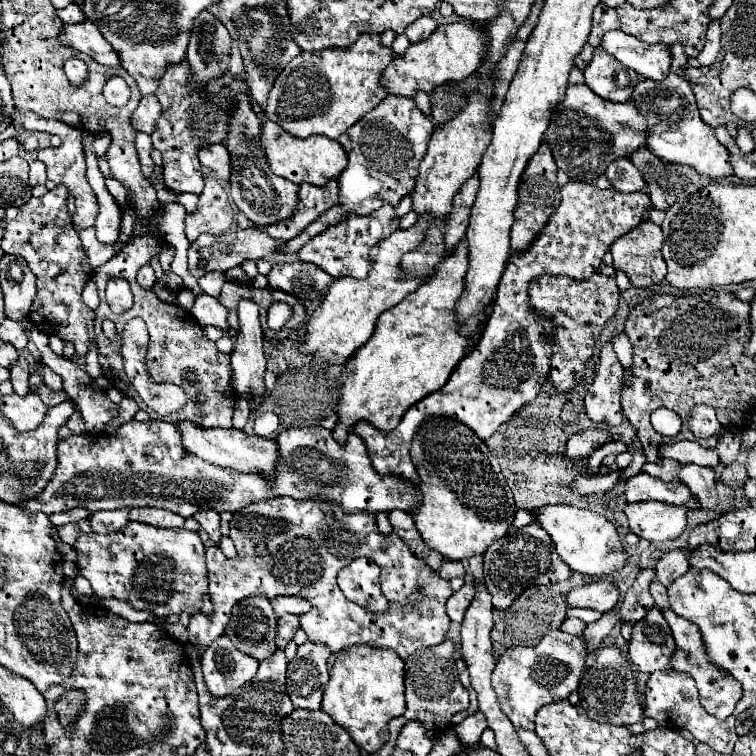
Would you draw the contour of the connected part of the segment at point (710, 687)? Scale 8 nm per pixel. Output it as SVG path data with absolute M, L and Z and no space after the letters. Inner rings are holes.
M665 610L663 616L665 616L665 620L669 622L671 632L673 632L673 638L675 638L675 644L677 644L675 654L671 656L671 662L669 662L671 668L673 668L675 672L685 672L685 674L689 674L689 676L695 680L697 690L699 690L699 702L701 702L701 706L703 706L711 716L715 716L715 718L729 718L729 716L733 714L733 710L735 710L735 704L737 704L737 702L741 700L741 696L743 696L743 690L741 690L739 682L737 682L727 670L719 668L717 664L713 664L713 662L709 660L707 650L705 650L705 642L703 642L703 636L701 636L701 630L699 630L693 622L689 622L689 620L685 620L685 618L673 614L673 610Z

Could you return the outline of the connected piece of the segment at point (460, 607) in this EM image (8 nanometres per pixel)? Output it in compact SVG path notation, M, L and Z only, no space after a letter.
M465 584L461 590L453 592L453 596L447 600L447 614L453 622L463 622L465 610L469 608L473 596L475 596L475 588L471 584Z

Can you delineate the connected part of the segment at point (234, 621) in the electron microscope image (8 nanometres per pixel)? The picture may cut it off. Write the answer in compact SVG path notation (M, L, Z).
M245 598L245 602L233 606L233 614L229 624L225 626L225 632L233 646L237 650L241 650L243 654L249 654L251 658L255 658L257 662L269 658L273 654L273 650L277 650L273 646L273 626L277 626L277 620L273 618L273 608L269 598Z

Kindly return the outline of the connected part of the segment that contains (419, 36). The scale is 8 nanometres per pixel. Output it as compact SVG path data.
M425 16L425 18L417 18L417 22L409 24L405 34L407 34L409 42L423 42L435 32L435 28L437 28L437 22L431 16Z

